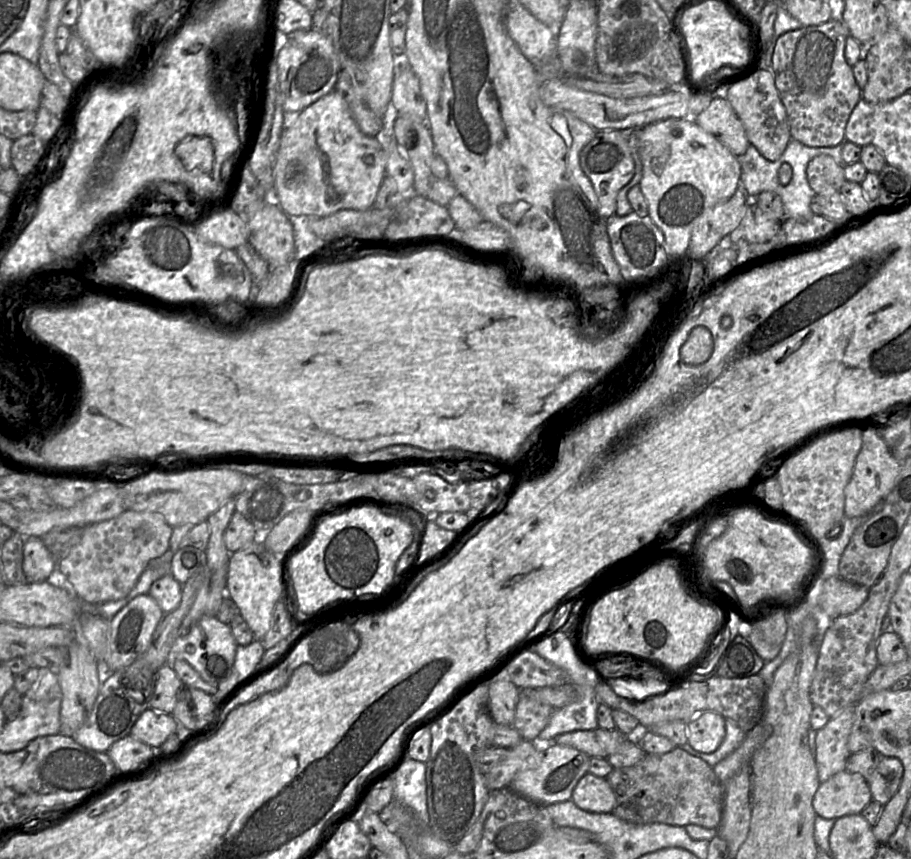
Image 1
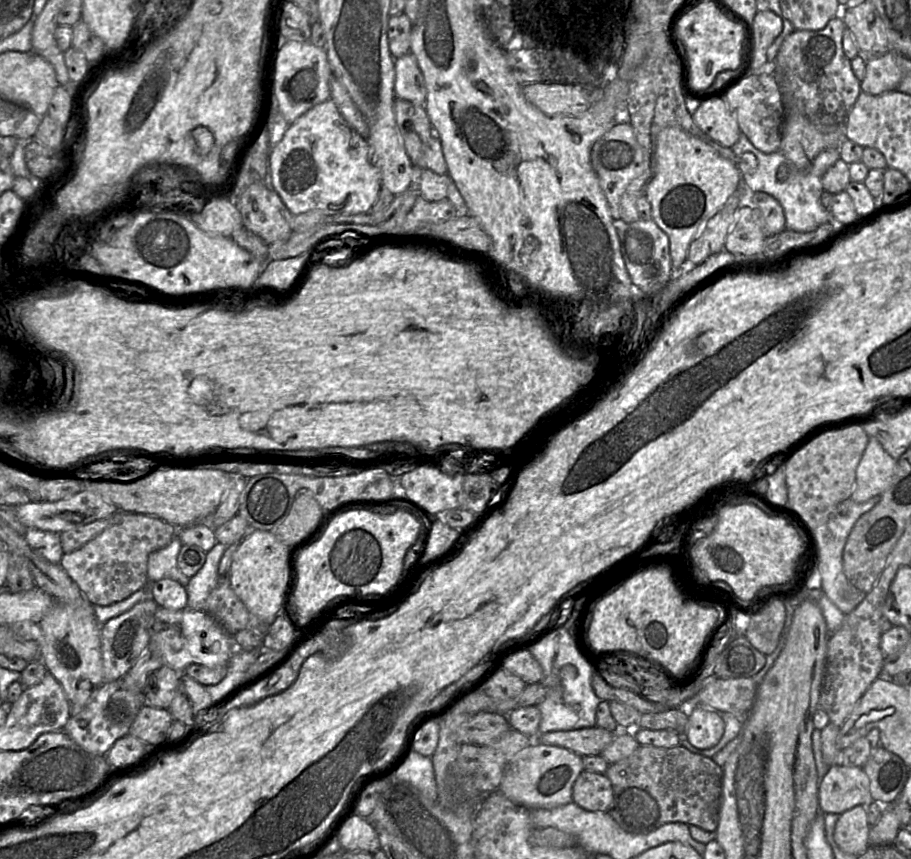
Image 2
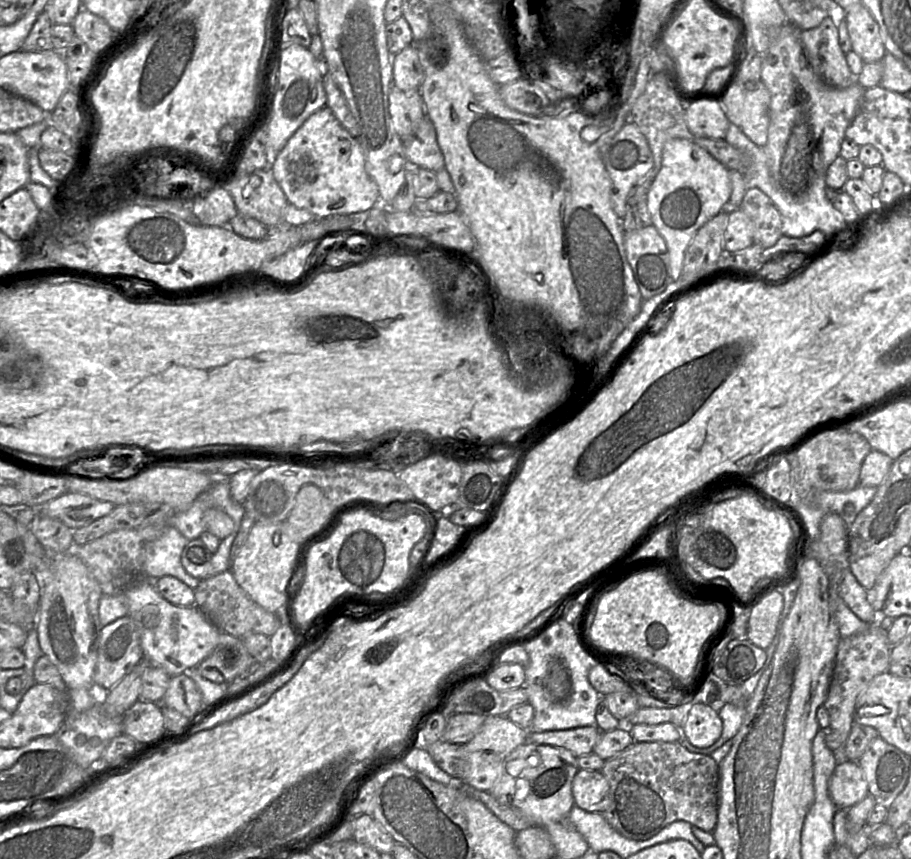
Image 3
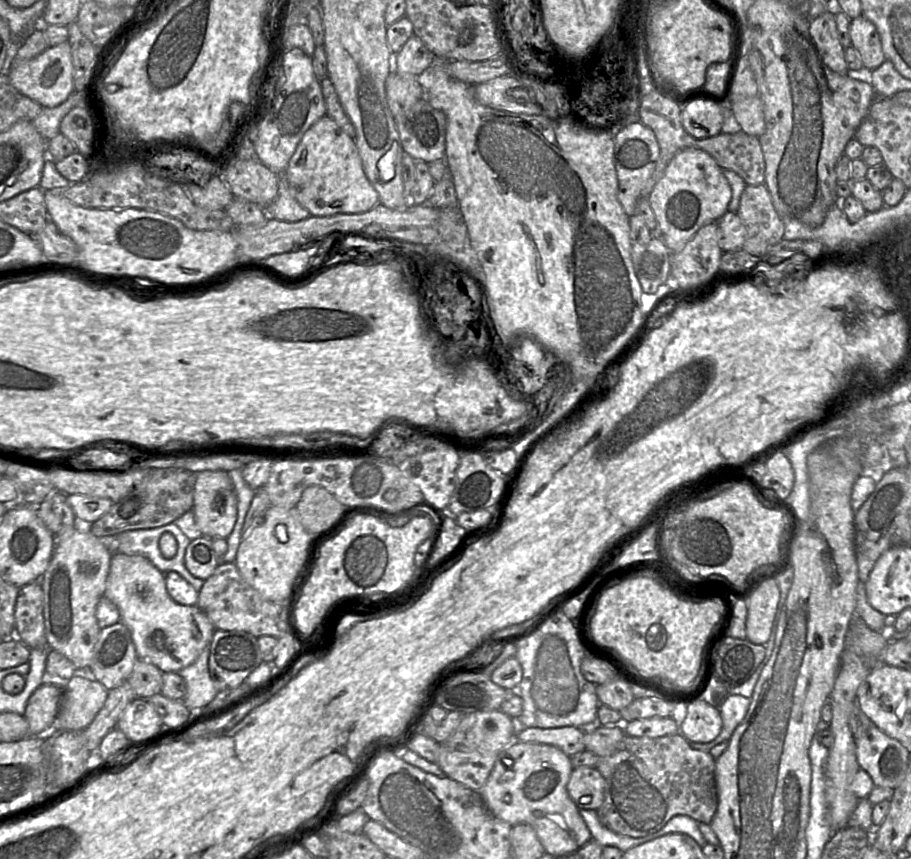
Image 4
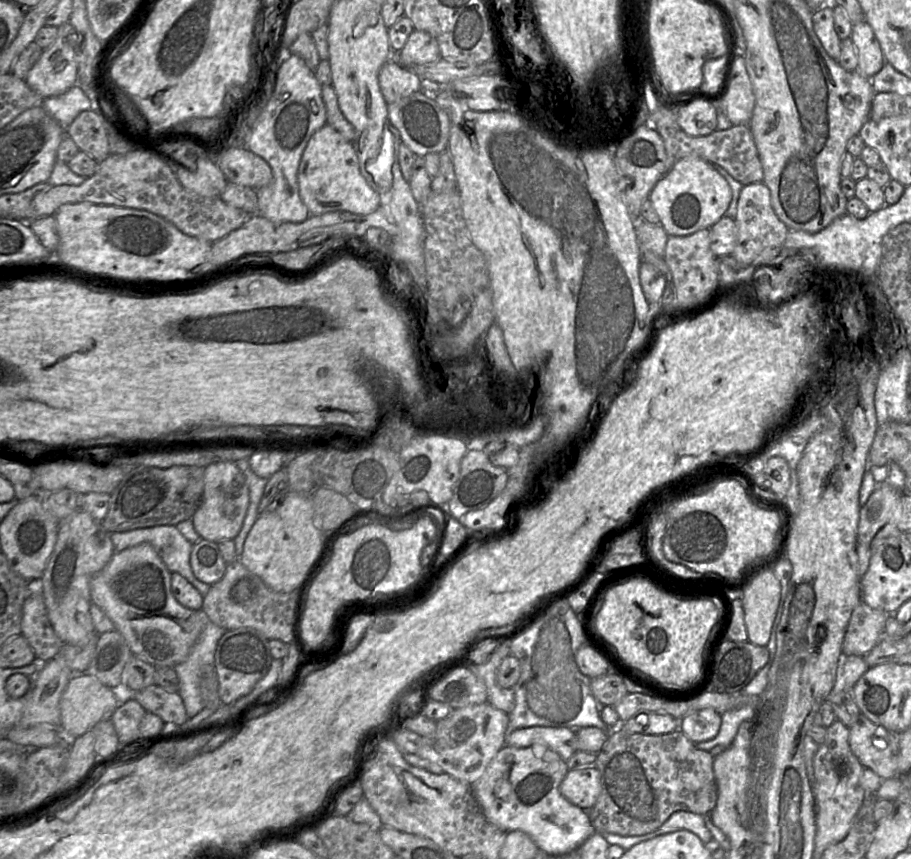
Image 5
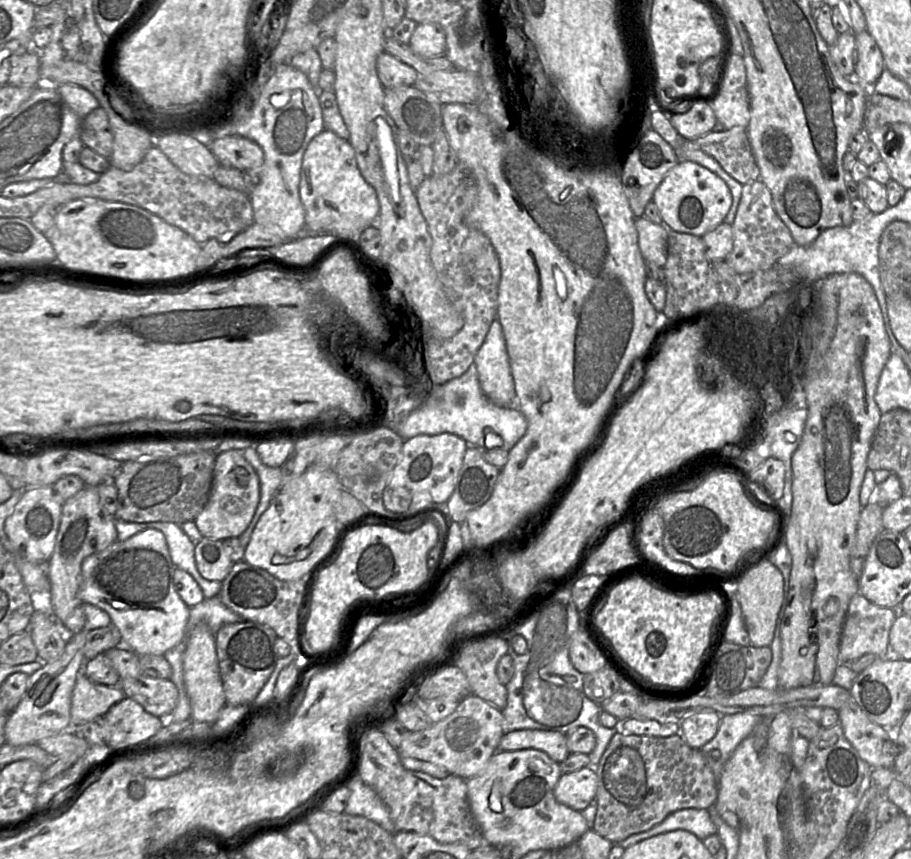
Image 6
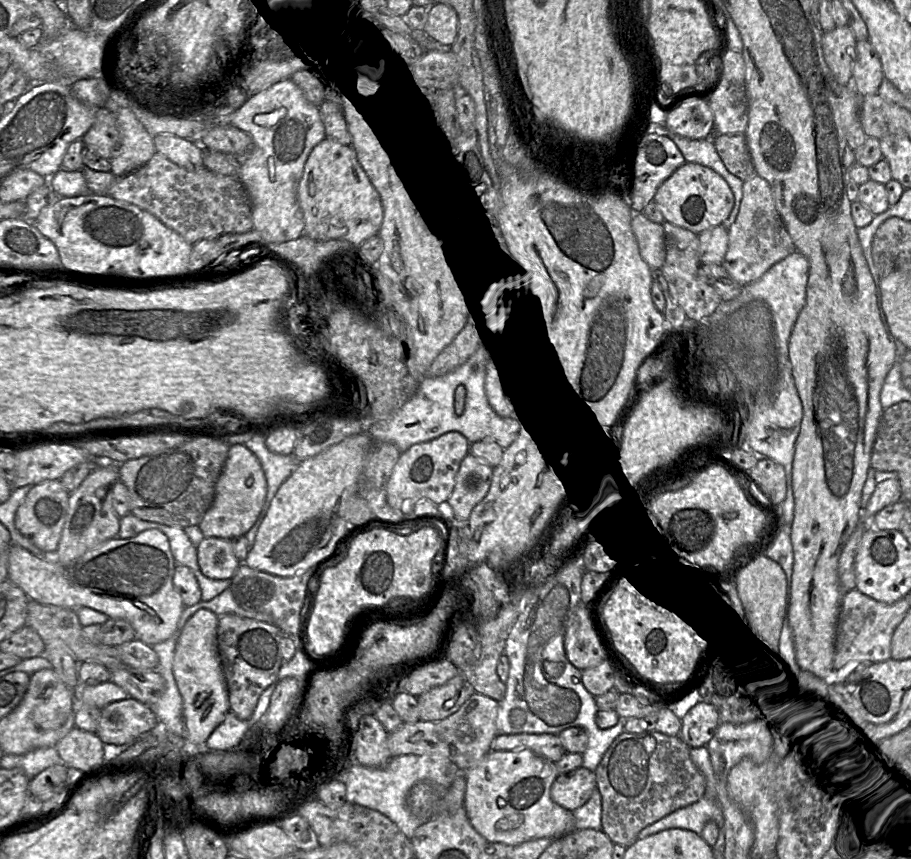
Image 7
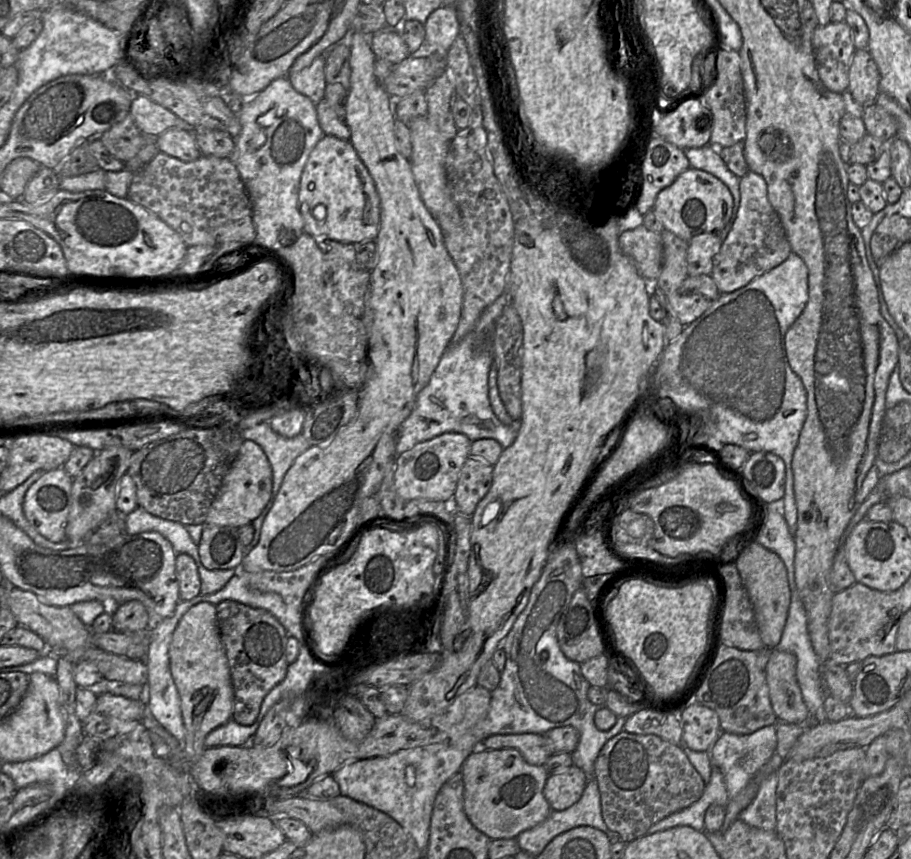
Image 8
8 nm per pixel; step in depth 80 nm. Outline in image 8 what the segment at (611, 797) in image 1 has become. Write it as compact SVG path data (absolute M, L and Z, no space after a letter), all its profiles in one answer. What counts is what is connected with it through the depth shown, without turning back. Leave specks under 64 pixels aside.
M575 765L549 774L543 795L552 810L563 811L581 798L589 776Z

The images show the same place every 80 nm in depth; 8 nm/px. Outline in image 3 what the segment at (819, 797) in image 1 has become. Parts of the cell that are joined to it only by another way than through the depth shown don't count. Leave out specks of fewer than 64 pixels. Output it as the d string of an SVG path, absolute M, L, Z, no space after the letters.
M857 761L838 763L829 780L828 789L839 809L849 809L869 795L867 781Z

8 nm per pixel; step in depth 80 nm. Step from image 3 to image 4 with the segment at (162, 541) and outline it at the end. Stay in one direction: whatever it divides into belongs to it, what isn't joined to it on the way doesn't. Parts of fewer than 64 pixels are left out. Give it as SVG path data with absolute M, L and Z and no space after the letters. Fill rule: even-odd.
M174 522L157 528L126 531L113 536L118 538L117 552L141 555L164 574L177 572L197 592L201 590L205 580L194 577L184 563L186 548L191 541ZM164 533L172 534L177 543L176 553L172 558L165 558L159 549L159 541Z

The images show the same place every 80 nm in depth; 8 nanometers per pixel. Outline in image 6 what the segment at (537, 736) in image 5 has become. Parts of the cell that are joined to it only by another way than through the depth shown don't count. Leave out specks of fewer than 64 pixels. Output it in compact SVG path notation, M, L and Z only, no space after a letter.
M521 729L504 733L498 750L513 751L536 749L546 753L557 763L563 762L570 754L567 736L559 731Z

